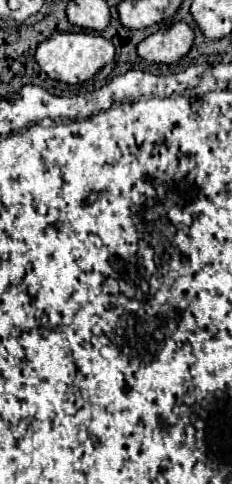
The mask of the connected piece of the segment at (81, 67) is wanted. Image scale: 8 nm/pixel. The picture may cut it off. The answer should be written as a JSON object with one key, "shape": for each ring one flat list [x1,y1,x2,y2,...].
{"shape":[[58,31,50,39,46,39,38,45,34,57,36,57,40,69,46,71,46,75,50,79,64,81,64,83,84,83,84,81,92,79,104,65,108,65,114,59,114,53,116,53,114,45,100,35]]}

